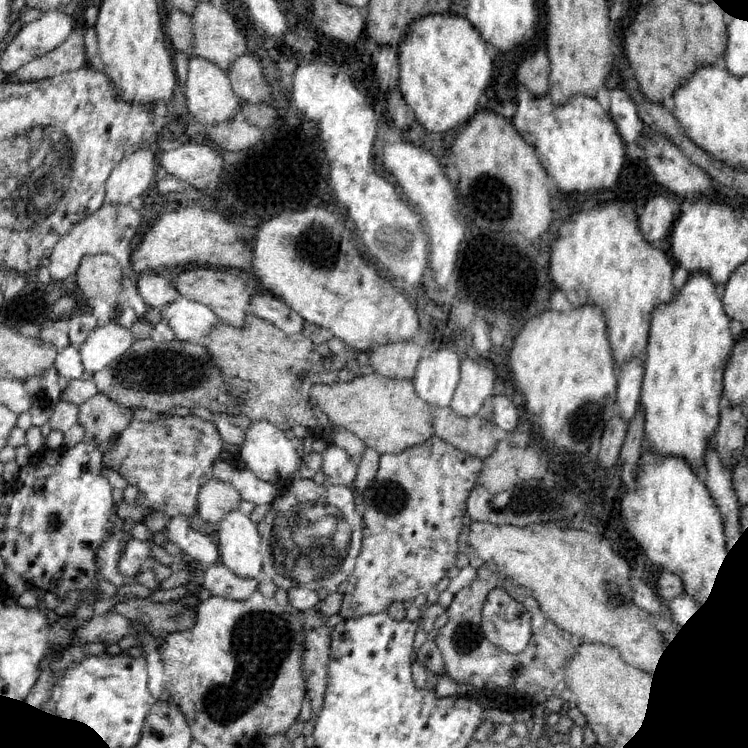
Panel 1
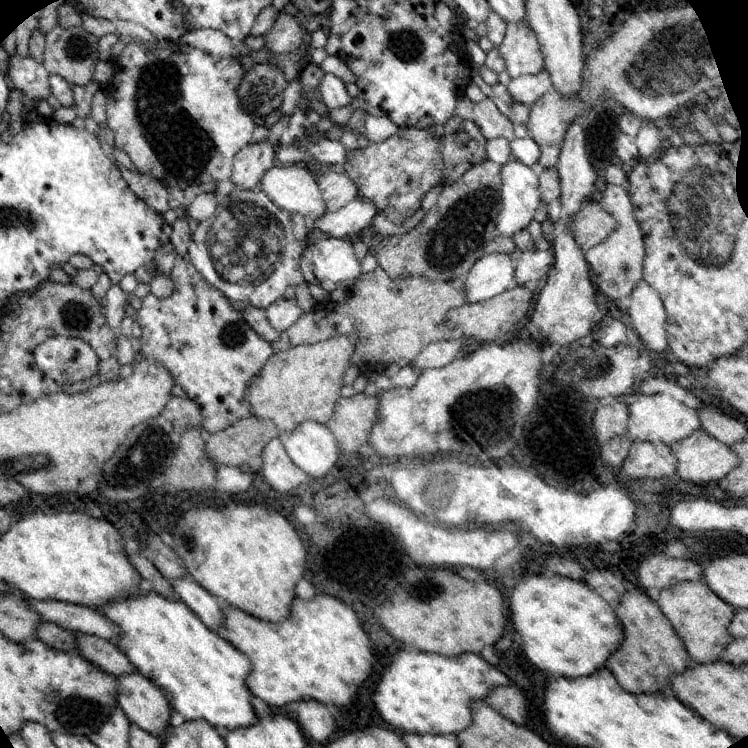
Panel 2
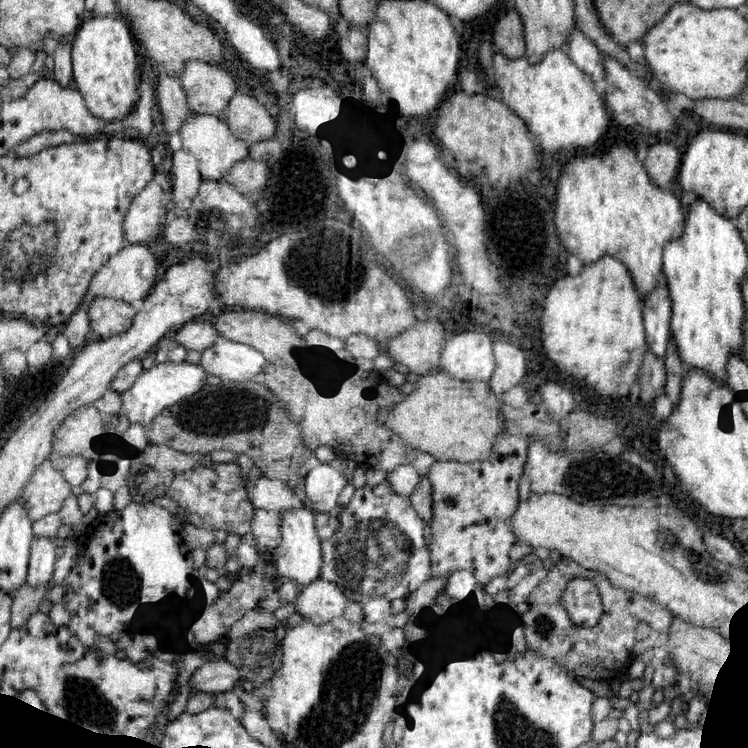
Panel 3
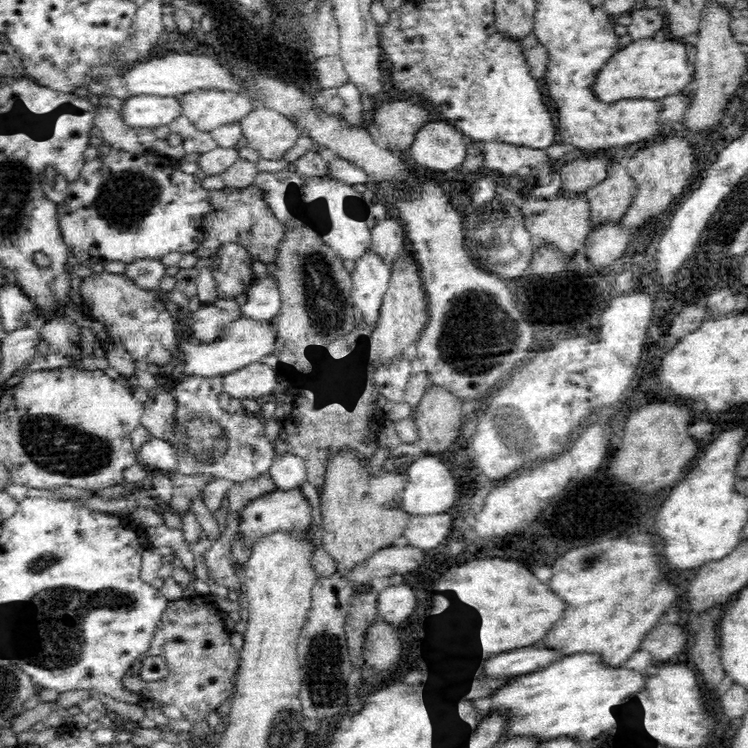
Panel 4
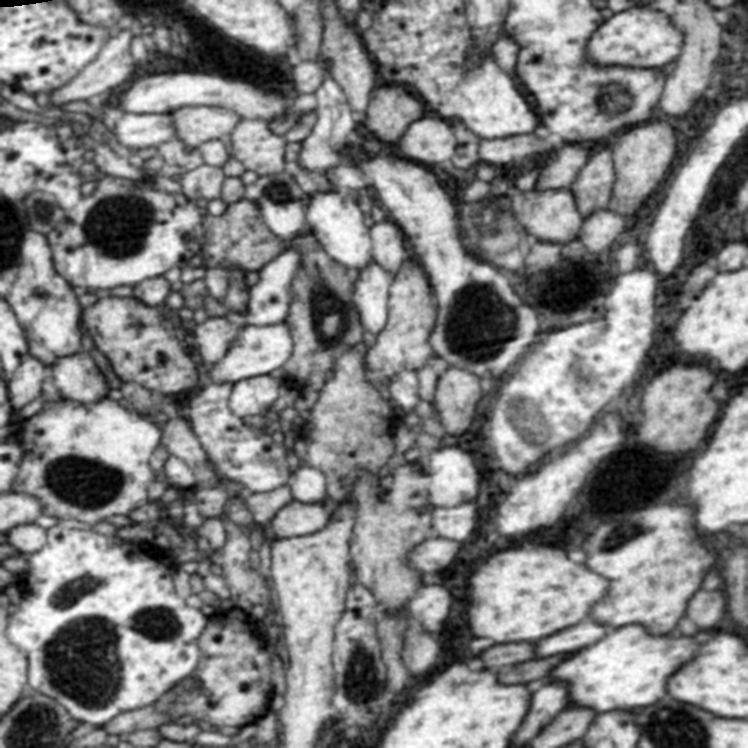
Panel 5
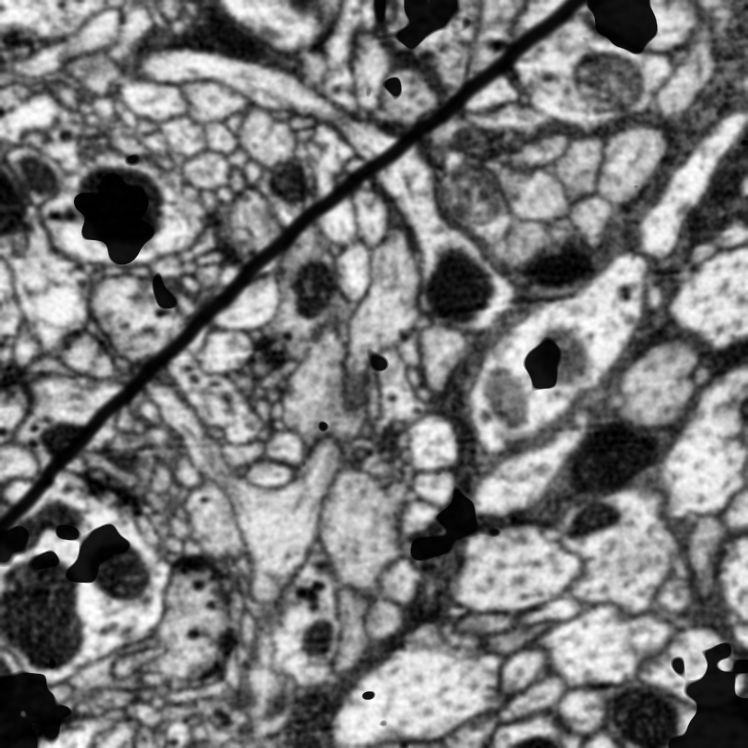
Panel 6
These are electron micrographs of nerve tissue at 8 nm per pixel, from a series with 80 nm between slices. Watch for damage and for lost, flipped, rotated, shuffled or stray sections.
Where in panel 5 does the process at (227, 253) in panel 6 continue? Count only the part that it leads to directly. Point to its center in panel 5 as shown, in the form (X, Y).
(241, 237)

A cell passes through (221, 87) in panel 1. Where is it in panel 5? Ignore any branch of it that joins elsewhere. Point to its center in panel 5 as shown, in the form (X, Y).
(551, 214)

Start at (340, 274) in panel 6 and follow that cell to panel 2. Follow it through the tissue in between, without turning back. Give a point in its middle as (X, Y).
(494, 275)

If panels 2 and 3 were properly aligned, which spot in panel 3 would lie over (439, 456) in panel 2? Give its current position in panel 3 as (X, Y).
(386, 270)

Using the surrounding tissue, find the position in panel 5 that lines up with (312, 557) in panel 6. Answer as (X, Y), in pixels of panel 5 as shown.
(347, 601)

